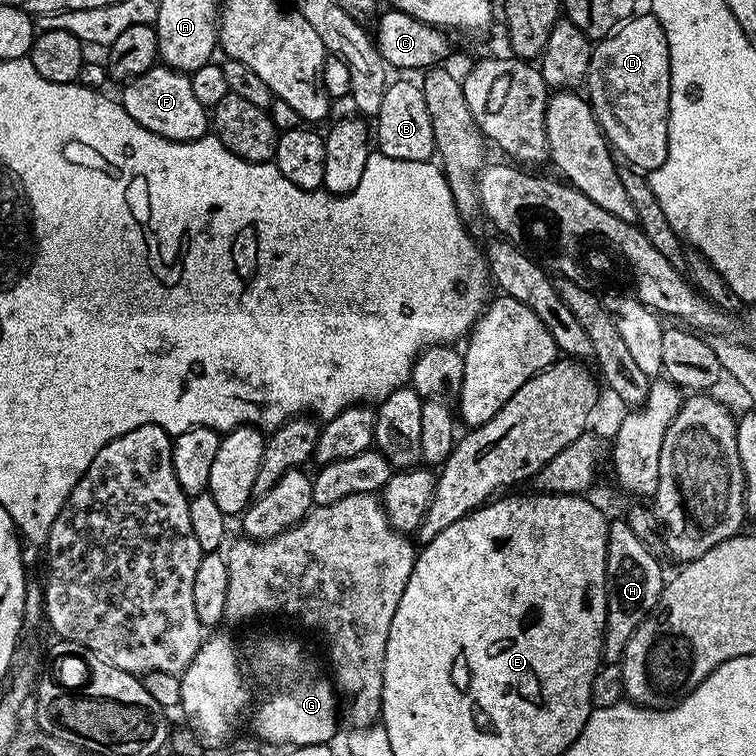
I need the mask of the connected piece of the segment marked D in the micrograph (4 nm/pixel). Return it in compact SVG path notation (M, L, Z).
M651 14L633 15L632 19L625 20L611 36L604 37L593 47L592 57L590 58L590 66L588 67L588 74L586 77L586 99L592 105L596 120L600 124L605 136L608 138L609 145L617 153L620 152L625 156L627 163L631 167L647 174L658 170L658 166L662 166L662 162L666 162L666 150L668 149L668 115L670 114L670 54L668 53L668 43L666 42L666 34L662 30L662 26L656 20L656 17Z

